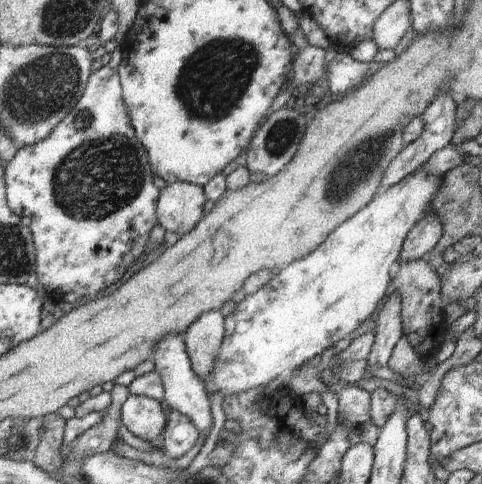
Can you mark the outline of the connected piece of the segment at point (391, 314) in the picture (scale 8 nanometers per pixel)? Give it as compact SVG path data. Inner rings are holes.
M391 289L376 312L375 341L367 358L368 366L386 366L392 350L402 336L400 296Z

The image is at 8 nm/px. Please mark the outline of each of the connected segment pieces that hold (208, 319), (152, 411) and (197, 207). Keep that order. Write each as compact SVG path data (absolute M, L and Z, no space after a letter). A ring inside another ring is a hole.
M213 310L202 314L182 336L192 370L205 385L210 384L208 380L216 366L224 333L225 318L219 310Z
M129 394L122 404L121 422L134 436L151 442L166 426L160 401L142 395Z
M168 184L159 191L157 224L179 236L184 236L203 218L203 206L206 201L203 187L197 184Z

